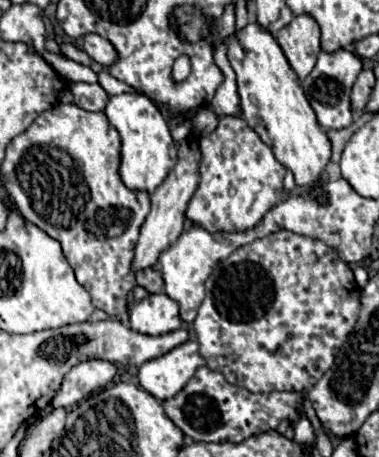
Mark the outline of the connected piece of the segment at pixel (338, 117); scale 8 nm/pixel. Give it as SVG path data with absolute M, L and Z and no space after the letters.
M336 51L336 53L320 53L316 67L312 69L312 73L302 81L302 89L312 105L312 109L316 111L318 123L326 129L342 129L348 127L352 123L352 111L350 111L350 89L356 81L356 77L362 71L362 61L360 57L356 57L352 51Z

